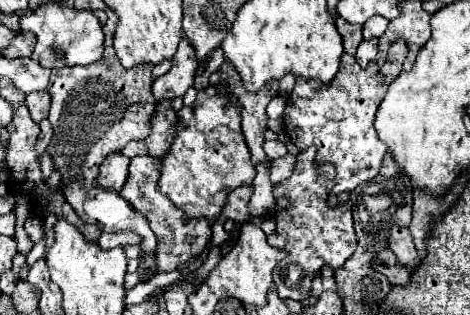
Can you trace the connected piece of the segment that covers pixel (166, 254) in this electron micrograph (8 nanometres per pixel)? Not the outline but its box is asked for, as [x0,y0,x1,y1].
[120,154,212,272]

